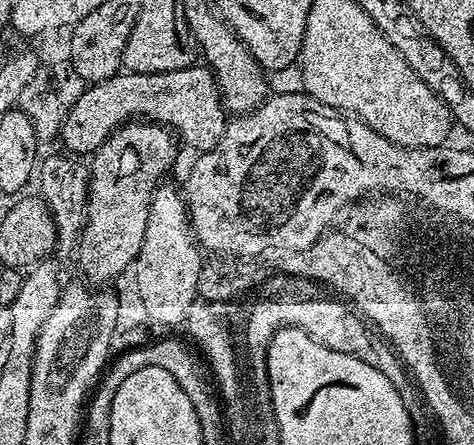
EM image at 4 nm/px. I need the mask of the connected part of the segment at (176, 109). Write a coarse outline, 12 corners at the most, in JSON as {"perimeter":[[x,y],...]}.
{"perimeter":[[206,65],[92,83],[59,139],[87,157],[128,121],[195,153],[229,122]]}

